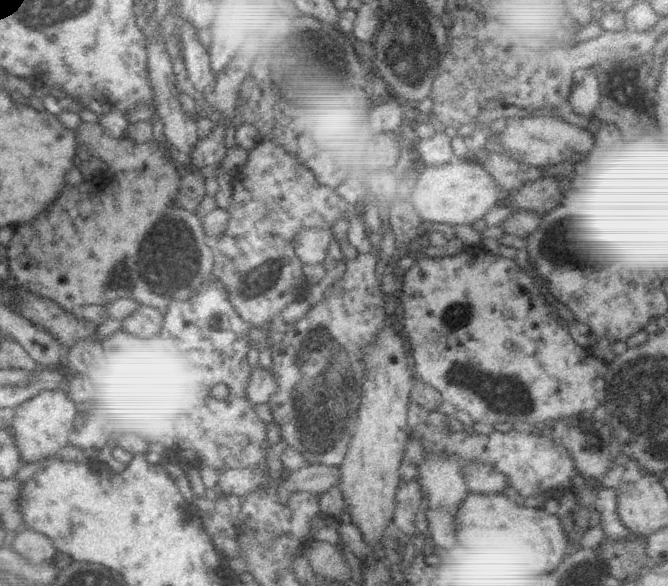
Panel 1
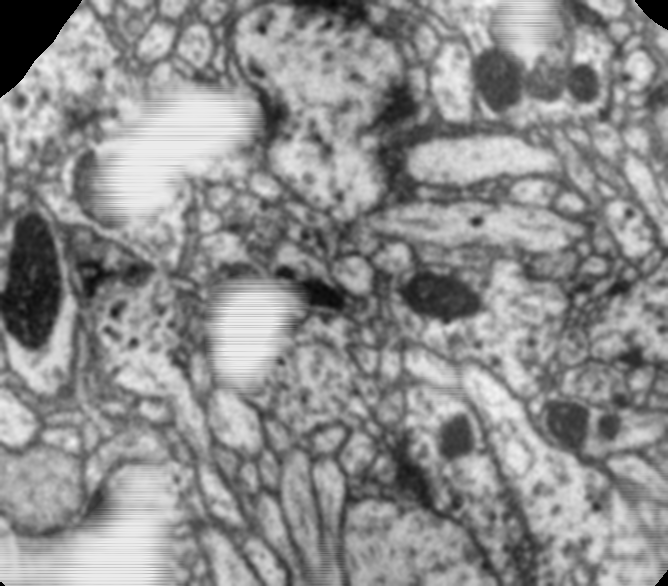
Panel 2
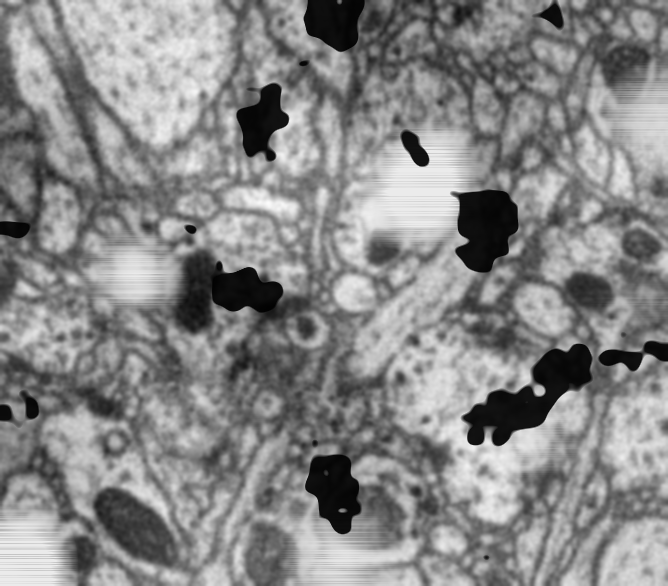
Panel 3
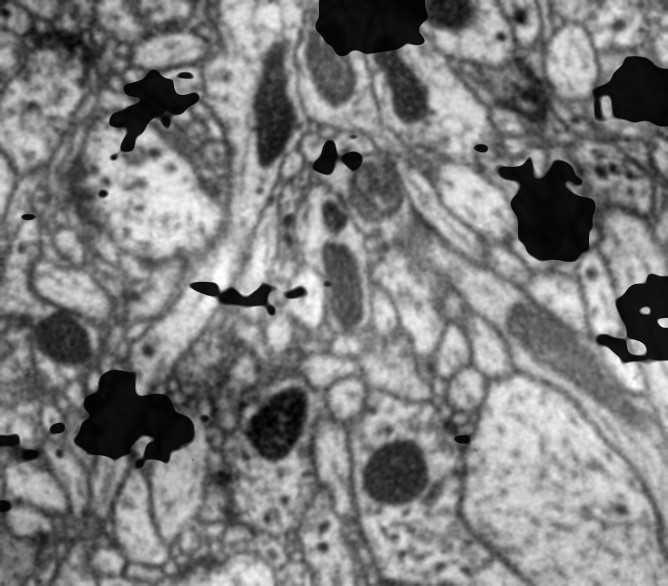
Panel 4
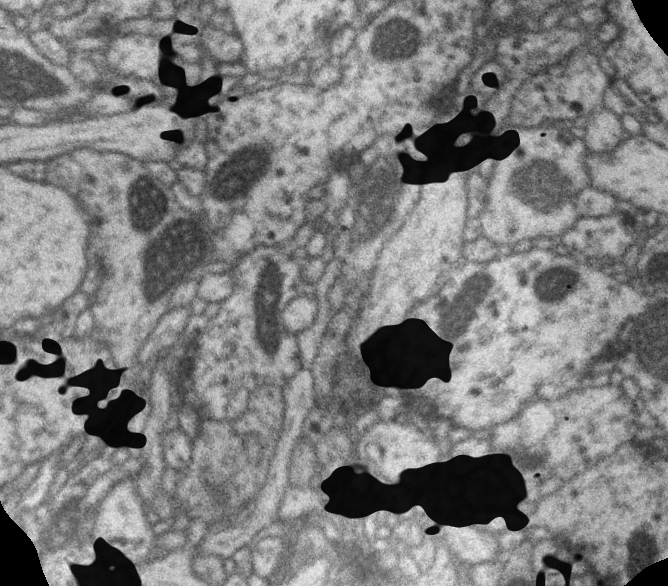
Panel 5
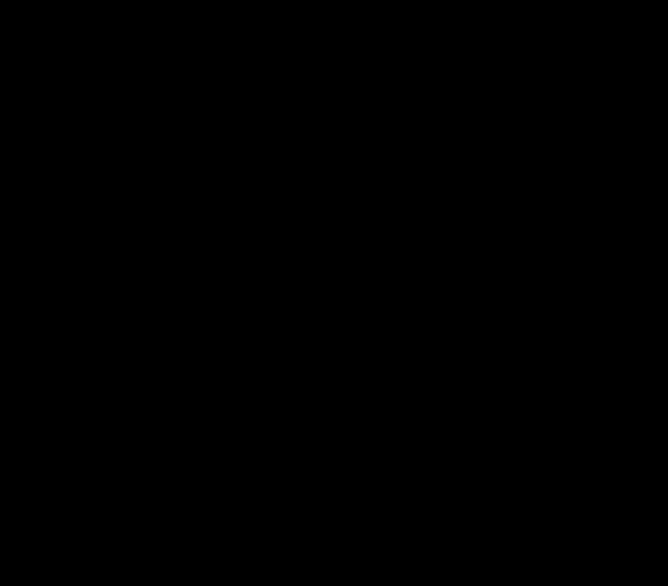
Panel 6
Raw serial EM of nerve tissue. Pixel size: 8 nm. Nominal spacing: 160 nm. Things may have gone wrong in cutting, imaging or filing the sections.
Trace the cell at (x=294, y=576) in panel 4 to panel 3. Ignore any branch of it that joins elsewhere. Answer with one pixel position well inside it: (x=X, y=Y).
(x=407, y=4)

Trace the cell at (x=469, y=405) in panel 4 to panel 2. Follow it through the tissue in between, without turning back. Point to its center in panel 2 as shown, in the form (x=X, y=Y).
(x=356, y=455)

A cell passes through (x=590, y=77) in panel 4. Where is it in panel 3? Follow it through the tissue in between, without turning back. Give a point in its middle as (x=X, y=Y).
(x=28, y=505)

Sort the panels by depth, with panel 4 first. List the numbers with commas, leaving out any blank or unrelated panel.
4, 2, 3, 5, 1

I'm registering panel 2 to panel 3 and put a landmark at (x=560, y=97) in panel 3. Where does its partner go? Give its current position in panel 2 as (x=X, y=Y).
(x=642, y=227)

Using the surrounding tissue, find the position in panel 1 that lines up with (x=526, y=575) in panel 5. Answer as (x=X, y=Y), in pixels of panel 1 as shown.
(x=654, y=133)

